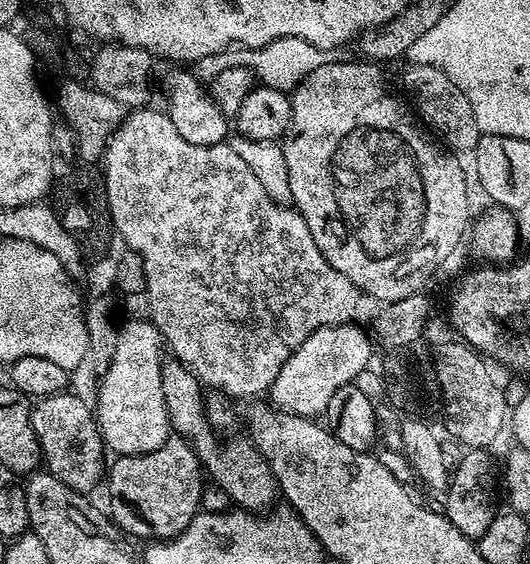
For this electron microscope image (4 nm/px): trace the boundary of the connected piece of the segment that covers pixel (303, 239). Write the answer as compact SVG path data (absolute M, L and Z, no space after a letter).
M150 106L139 107L129 113L130 117L115 130L106 144L106 157L100 163L100 171L106 182L106 197L110 207L110 218L115 233L122 235L125 247L131 252L138 252L144 262L146 275L145 299L150 299L149 319L162 336L165 347L171 348L173 355L181 360L190 373L207 389L218 388L233 398L240 396L258 396L269 393L276 382L276 374L288 362L290 355L304 343L313 331L332 324L349 324L355 319L354 311L358 308L358 288L354 280L344 278L340 270L336 270L320 254L304 218L293 207L278 204L268 194L264 194L264 186L260 186L256 174L248 170L248 165L241 160L240 154L223 142L216 146L192 146L184 138L180 138L176 126L172 126L169 115L165 111L153 112Z

